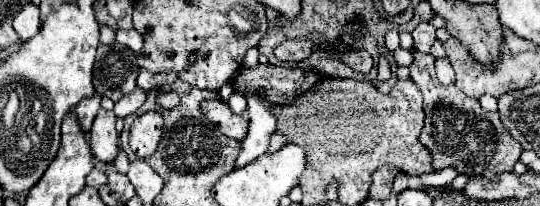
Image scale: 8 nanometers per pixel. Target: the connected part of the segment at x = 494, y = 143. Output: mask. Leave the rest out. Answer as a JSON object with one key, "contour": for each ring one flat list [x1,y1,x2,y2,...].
{"contour":[[414,50,414,64,410,66,410,78,418,84,424,96,424,128,420,142,432,154,432,166,436,172,452,166,458,174,468,178,484,174,512,172,514,164,520,158,522,146,510,136,504,124,498,118,498,112,488,112,480,106,478,100,464,96,456,86,444,86,438,82,434,72,434,56]]}

